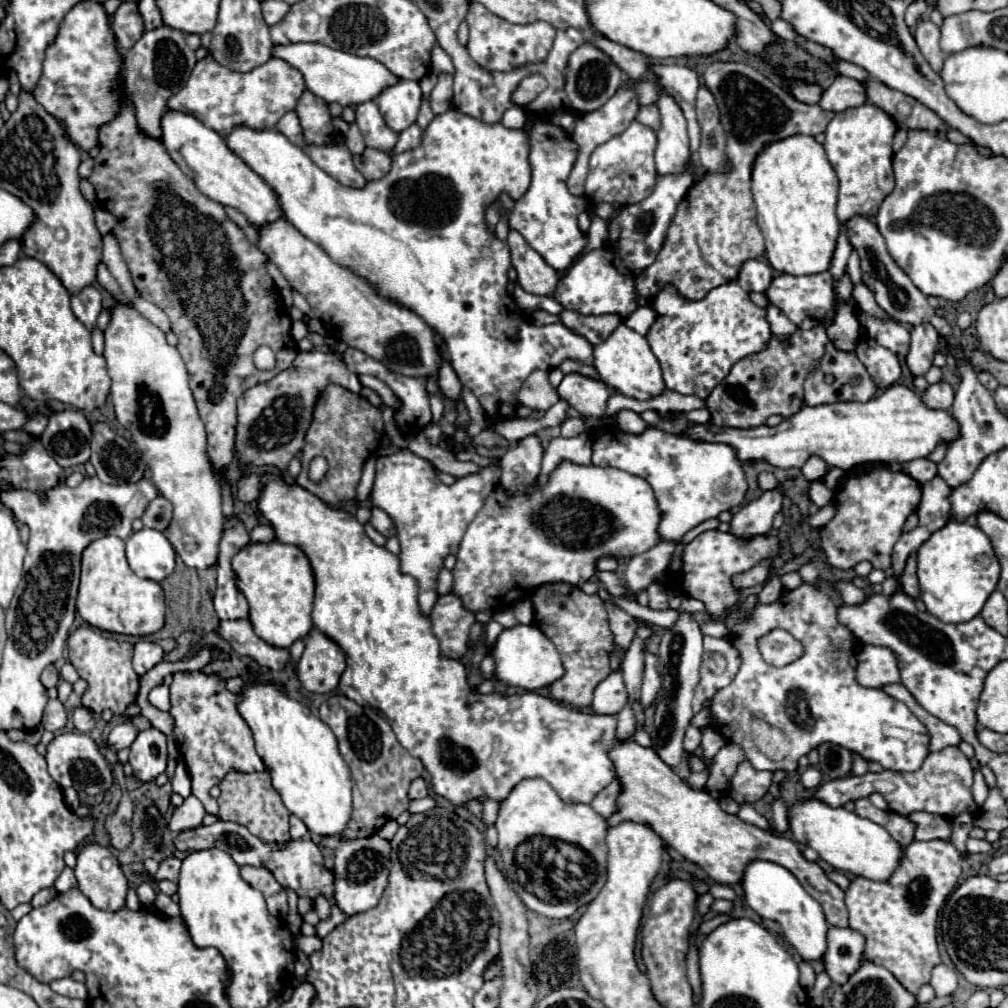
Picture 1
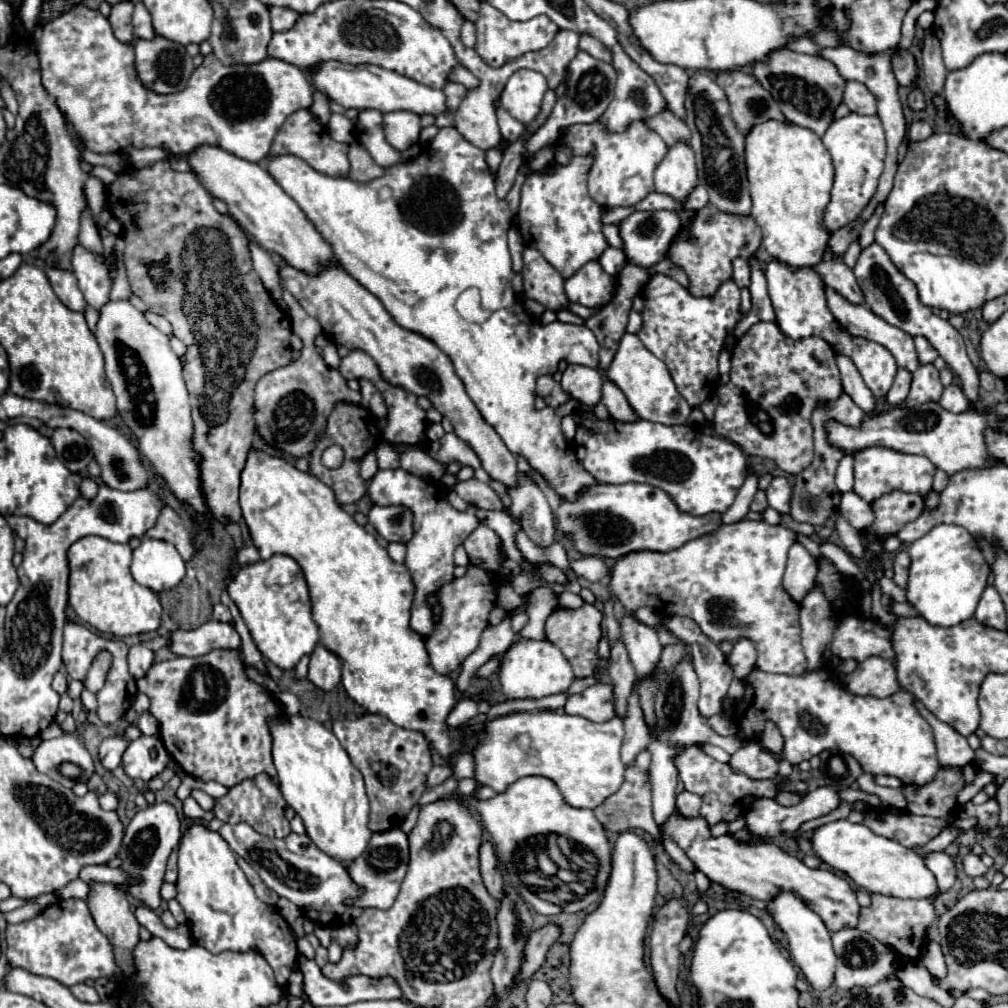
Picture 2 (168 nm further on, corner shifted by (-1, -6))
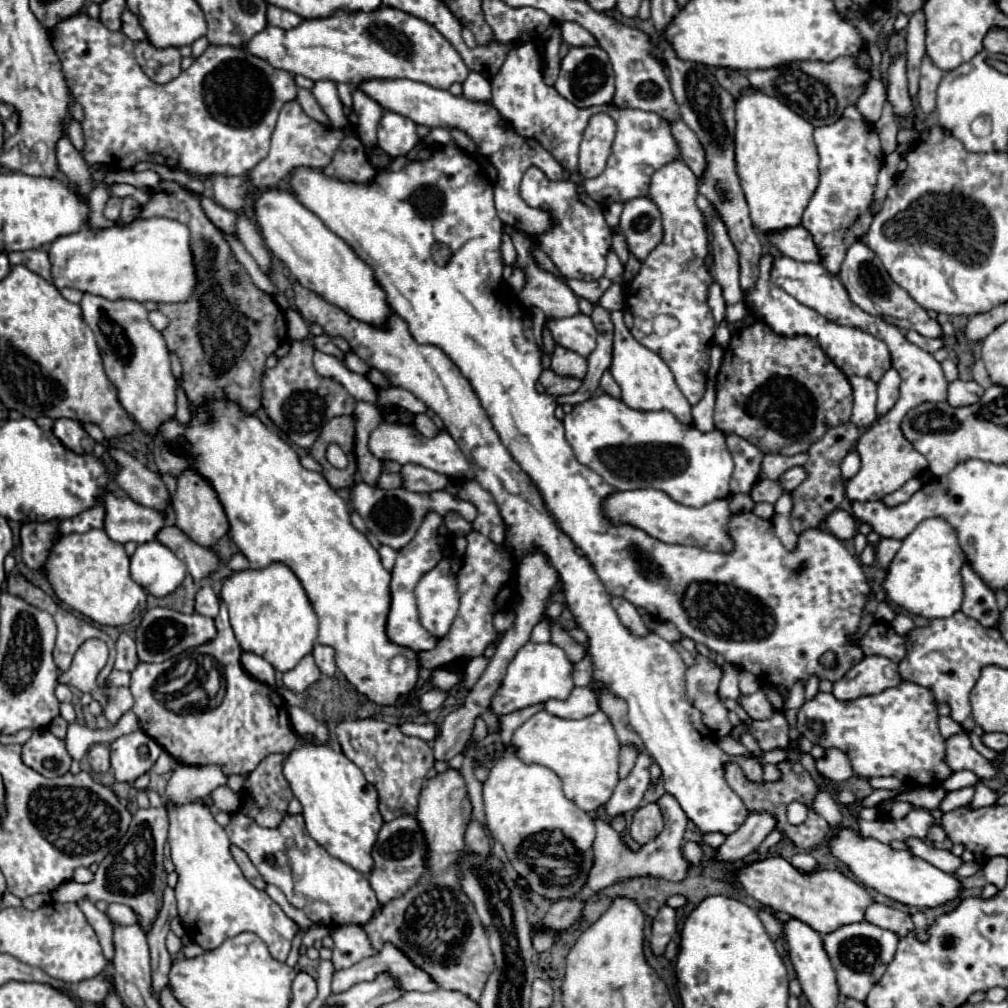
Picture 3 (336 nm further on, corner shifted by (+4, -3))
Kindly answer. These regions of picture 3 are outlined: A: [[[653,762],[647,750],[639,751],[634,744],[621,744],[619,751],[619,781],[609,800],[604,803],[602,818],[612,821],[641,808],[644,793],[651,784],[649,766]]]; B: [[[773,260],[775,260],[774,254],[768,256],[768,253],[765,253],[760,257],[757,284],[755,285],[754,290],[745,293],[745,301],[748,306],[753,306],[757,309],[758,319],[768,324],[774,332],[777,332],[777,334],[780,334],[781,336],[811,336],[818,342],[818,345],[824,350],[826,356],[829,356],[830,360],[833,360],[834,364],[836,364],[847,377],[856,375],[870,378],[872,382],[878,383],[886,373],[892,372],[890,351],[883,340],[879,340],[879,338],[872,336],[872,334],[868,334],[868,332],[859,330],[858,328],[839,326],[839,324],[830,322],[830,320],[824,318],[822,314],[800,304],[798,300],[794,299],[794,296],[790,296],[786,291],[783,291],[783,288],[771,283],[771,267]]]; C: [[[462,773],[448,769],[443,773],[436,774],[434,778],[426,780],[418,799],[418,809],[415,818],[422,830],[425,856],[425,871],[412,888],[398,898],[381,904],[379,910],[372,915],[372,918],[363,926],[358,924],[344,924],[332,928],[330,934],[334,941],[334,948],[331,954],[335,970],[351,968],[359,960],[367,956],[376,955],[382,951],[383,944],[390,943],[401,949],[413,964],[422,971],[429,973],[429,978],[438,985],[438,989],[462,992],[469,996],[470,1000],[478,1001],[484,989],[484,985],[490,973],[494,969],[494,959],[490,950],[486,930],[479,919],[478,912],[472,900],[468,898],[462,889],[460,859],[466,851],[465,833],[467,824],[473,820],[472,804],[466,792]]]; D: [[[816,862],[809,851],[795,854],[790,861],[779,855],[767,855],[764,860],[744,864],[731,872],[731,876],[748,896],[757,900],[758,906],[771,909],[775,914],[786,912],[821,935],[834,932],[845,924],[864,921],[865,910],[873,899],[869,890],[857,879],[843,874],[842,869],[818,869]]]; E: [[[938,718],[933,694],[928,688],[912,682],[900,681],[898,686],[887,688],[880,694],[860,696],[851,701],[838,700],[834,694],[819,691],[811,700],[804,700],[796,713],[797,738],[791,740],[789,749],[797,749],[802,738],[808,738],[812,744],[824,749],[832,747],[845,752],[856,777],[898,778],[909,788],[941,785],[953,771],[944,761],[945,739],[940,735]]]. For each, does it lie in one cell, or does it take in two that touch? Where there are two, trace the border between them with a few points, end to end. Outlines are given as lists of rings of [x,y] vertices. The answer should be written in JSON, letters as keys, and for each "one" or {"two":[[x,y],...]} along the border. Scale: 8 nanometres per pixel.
{"A":{"two":[[639,751],[631,769],[625,776],[619,779]]},"B":"one","C":{"two":[[362,926],[369,942],[377,950]]},"D":{"two":[[789,862],[799,871],[810,871],[817,868]]},"E":"one"}

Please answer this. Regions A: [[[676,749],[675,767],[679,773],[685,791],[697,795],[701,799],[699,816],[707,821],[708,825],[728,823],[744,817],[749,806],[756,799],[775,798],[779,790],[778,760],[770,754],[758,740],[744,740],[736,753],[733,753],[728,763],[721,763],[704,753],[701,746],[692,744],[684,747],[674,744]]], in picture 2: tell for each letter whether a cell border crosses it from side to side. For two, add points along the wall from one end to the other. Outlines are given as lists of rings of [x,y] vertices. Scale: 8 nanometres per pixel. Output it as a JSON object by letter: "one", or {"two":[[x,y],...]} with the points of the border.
{"A":{"two":[[728,762],[733,769],[741,771],[752,778],[773,777],[776,779]]}}

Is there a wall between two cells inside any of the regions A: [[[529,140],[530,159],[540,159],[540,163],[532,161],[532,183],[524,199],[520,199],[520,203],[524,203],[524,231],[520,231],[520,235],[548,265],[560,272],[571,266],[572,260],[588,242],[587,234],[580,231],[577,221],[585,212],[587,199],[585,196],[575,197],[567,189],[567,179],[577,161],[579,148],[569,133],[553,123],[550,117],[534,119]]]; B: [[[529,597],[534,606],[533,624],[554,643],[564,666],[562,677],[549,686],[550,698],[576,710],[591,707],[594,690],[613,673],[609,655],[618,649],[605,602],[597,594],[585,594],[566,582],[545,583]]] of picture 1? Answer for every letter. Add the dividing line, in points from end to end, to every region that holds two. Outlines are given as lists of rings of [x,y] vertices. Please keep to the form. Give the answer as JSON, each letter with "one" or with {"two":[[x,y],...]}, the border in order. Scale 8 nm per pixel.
{"A":"one","B":"one"}

